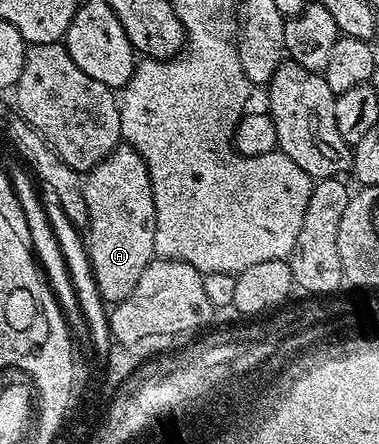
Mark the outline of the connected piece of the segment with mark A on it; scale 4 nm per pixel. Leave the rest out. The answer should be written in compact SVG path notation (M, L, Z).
M128 145L117 146L98 166L87 172L84 207L88 210L86 246L94 281L105 304L125 300L138 285L142 269L156 255L156 206L152 196L152 178L139 151Z

